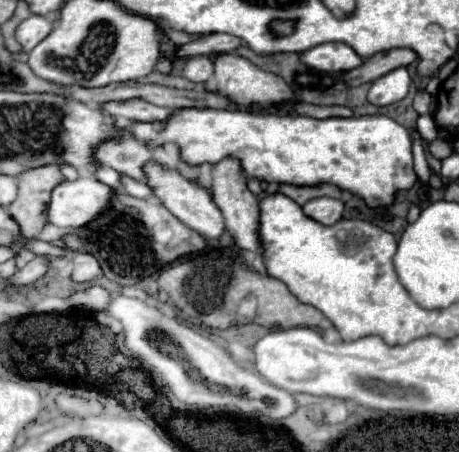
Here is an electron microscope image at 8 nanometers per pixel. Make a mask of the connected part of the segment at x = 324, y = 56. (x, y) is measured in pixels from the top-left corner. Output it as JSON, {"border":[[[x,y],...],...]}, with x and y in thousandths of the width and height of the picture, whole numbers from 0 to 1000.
{"border":[[[715,93],[715,97],[693,97],[658,115],[654,137],[697,159],[758,159],[784,146],[789,128],[771,119],[771,111],[763,111],[763,102],[754,97]]]}

